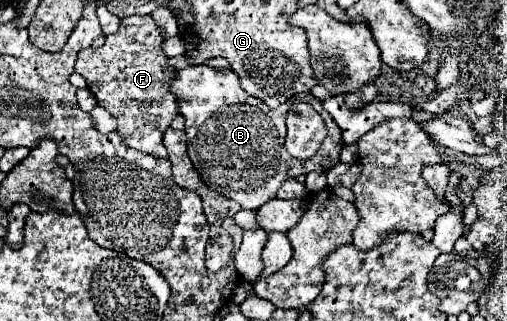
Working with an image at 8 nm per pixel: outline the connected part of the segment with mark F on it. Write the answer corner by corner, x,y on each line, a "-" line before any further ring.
128,16
120,22
118,32
106,36
102,48
84,48
76,56
76,72
86,78
98,106
106,108
118,120
122,140
130,148
154,158
168,156
162,134
178,114
176,96
168,90
174,70
166,66
166,56
160,52
162,42
162,32
152,16

